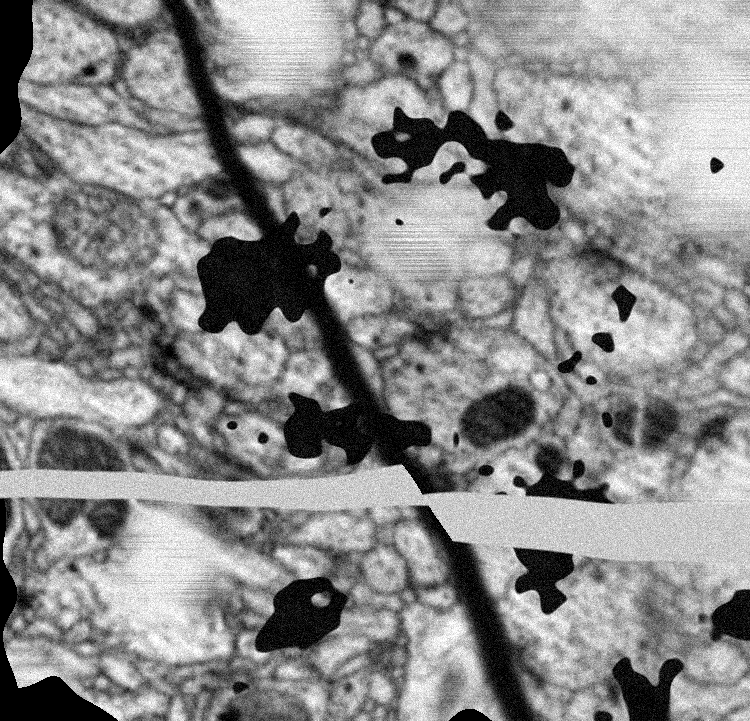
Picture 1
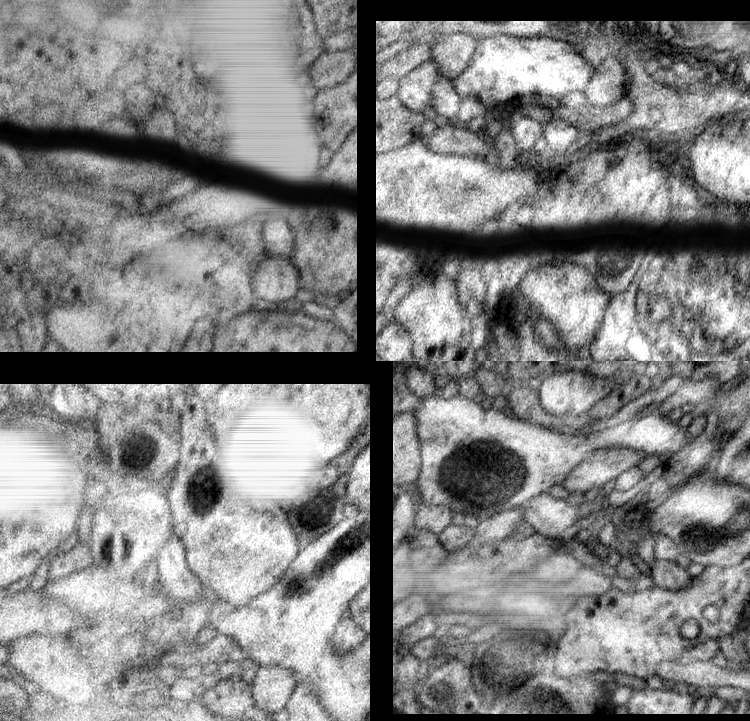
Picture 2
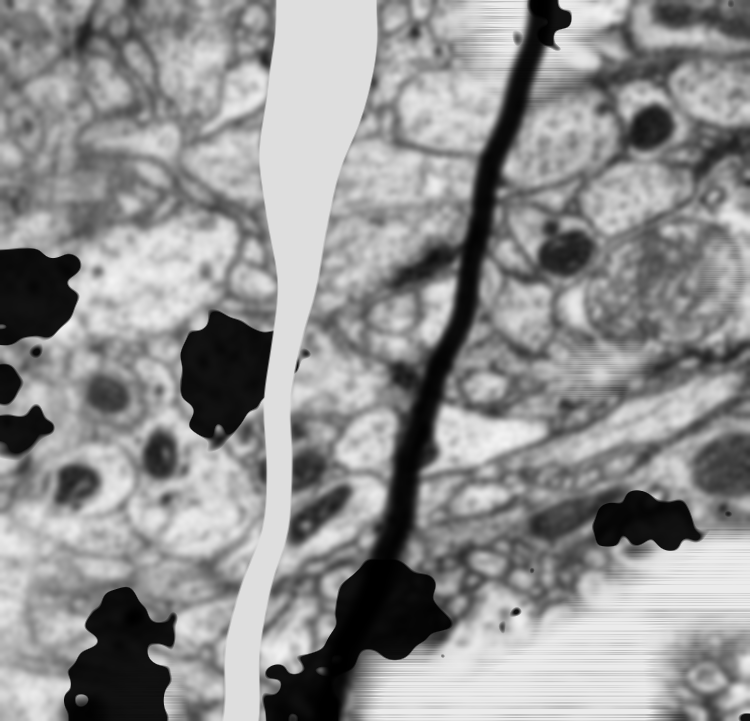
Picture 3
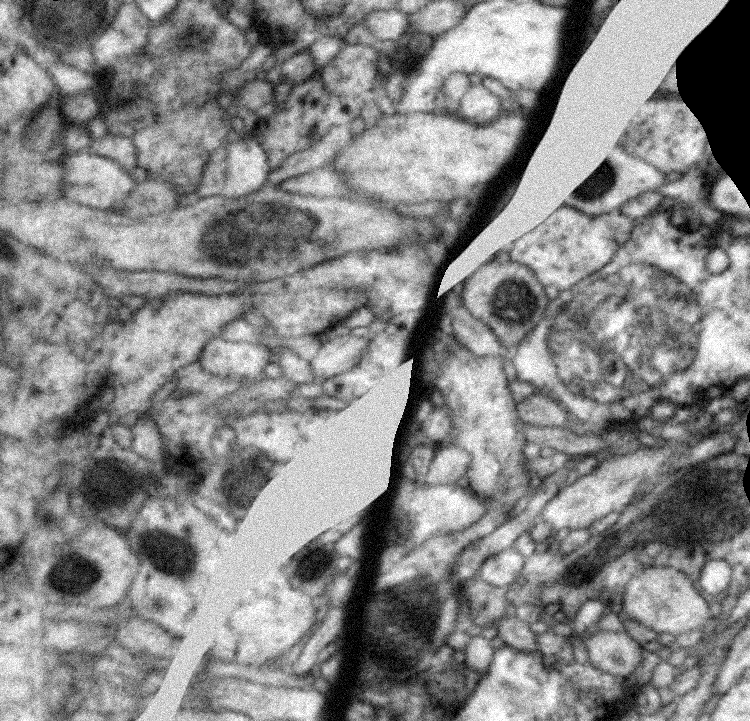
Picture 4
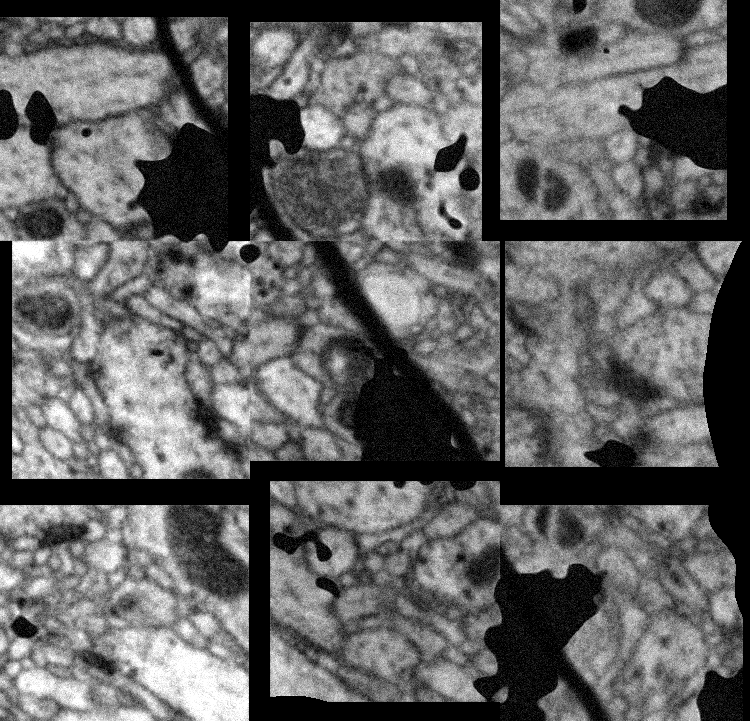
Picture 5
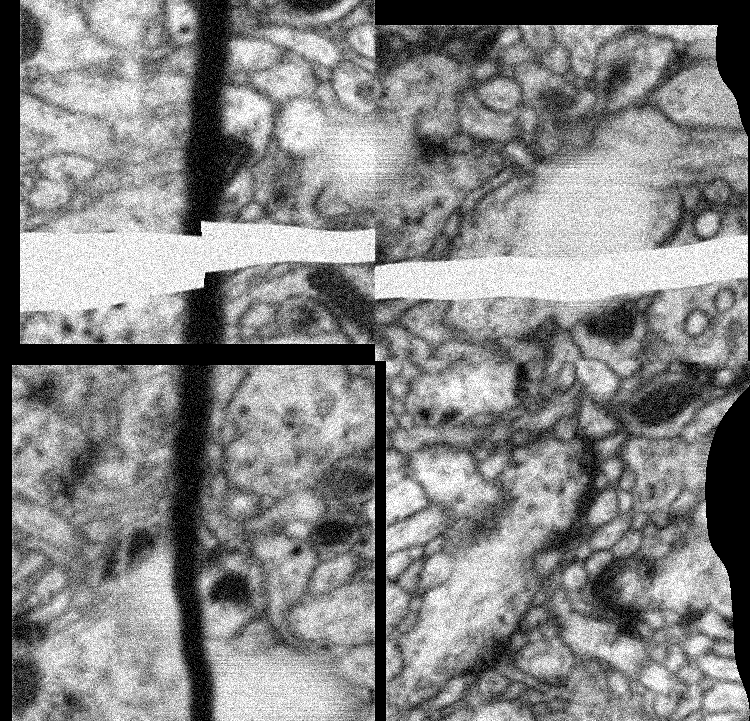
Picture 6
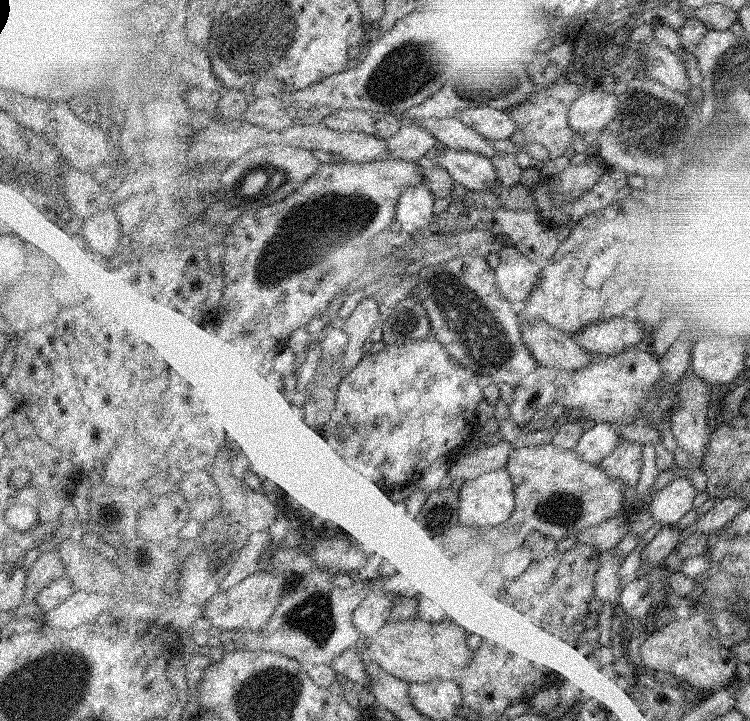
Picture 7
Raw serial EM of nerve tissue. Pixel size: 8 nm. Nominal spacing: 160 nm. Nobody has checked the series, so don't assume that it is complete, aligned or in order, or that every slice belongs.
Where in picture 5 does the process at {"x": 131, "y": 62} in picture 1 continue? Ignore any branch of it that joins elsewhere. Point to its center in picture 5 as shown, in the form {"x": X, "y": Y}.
{"x": 122, "y": 169}

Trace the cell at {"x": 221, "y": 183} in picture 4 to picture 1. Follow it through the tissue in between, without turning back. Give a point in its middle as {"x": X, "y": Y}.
{"x": 454, "y": 81}

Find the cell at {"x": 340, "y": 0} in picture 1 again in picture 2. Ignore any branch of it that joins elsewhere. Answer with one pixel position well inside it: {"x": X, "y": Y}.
{"x": 455, "y": 54}

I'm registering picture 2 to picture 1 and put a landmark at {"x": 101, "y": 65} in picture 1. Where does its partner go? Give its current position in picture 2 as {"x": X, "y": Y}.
{"x": 701, "y": 174}

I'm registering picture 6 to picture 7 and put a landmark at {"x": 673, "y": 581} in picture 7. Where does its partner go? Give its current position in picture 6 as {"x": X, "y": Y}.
{"x": 608, "y": 581}

